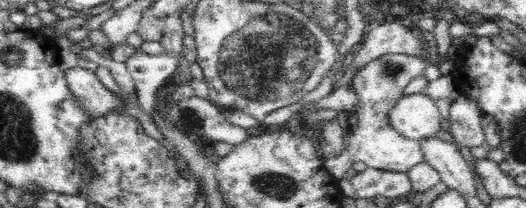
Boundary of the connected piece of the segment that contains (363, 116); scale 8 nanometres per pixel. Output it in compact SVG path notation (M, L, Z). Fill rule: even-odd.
M386 53L356 71L350 84L359 98L354 109L358 123L346 137L341 154L324 161L325 170L334 179L341 180L357 161L365 163L368 168L397 173L408 173L414 165L423 162L423 150L419 142L407 139L397 132L389 124L389 113L395 107L395 103L404 96L403 89L409 81L419 77L431 64L433 62L425 56Z

